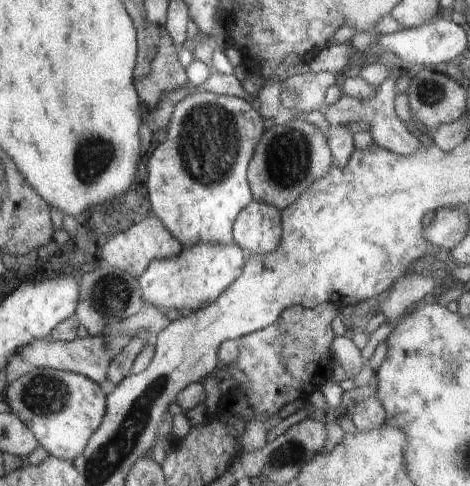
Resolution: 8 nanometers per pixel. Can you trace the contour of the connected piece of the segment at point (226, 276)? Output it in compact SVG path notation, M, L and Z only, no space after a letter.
M201 243L194 247L183 247L177 258L154 260L147 272L137 279L141 284L145 302L160 311L195 312L215 302L218 296L241 276L246 258L245 252L237 244Z

